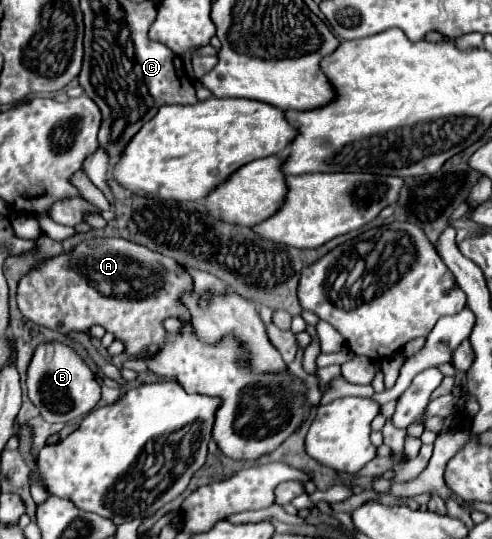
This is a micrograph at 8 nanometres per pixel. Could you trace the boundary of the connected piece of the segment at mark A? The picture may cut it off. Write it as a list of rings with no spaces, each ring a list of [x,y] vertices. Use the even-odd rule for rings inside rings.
[[[93,238],[81,242],[69,254],[61,254],[45,260],[37,268],[33,268],[27,276],[23,276],[17,288],[17,304],[21,314],[33,324],[55,328],[63,334],[69,334],[71,330],[85,332],[93,324],[101,324],[107,332],[113,332],[117,340],[125,342],[127,354],[141,356],[151,346],[159,346],[161,340],[165,340],[165,334],[161,334],[161,322],[165,318],[179,316],[181,320],[189,320],[189,316],[185,316],[185,312],[177,308],[177,292],[181,292],[181,288],[193,288],[193,280],[191,276],[187,276],[183,266],[177,264],[173,258],[161,256],[129,240]]]

